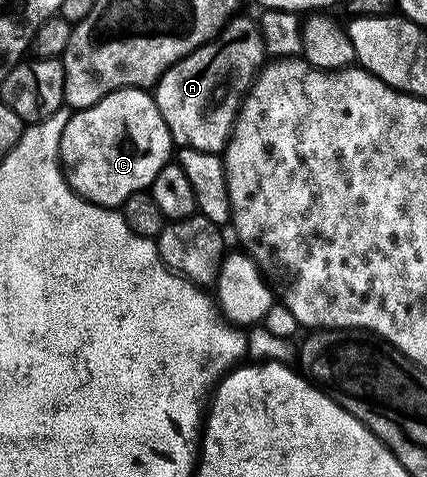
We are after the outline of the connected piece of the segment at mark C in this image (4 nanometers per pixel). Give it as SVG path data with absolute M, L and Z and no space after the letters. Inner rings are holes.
M125 87L109 91L94 107L71 114L68 125L64 125L58 157L70 188L79 197L118 209L132 193L149 189L156 181L156 173L171 162L175 147L153 94L141 87Z

